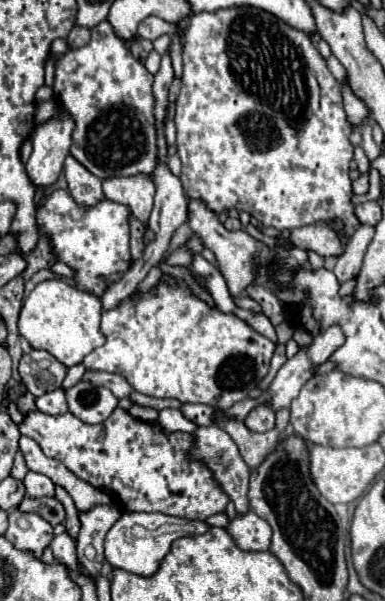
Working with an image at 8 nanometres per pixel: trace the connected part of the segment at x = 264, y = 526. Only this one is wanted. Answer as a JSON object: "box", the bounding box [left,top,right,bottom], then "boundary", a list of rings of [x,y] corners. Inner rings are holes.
{"box":[227,511,271,551],"boundary":[[[249,511],[243,517],[235,517],[229,523],[227,531],[243,551],[269,551],[271,527],[253,511]]]}

